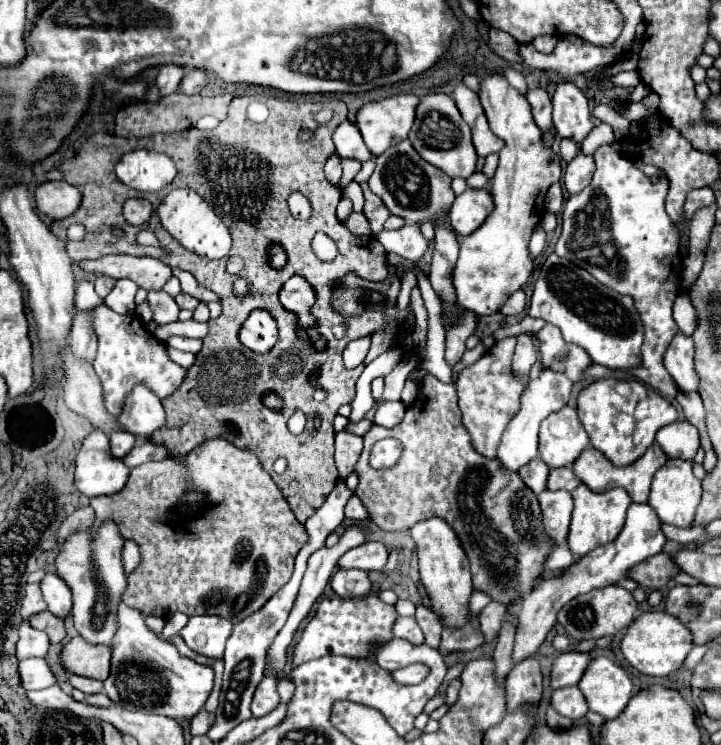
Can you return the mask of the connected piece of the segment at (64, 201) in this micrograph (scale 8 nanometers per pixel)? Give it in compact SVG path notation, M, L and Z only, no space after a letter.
M48 181L36 189L38 211L50 219L64 219L72 215L82 203L82 193L66 181Z

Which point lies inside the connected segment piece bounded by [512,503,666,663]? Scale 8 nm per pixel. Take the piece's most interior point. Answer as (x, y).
(642, 537)

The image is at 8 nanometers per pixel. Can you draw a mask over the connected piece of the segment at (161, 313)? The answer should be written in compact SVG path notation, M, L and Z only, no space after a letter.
M160 289L160 291L148 291L148 299L146 301L148 301L150 309L152 309L152 321L156 325L178 321L180 307L176 305L174 297L170 297L164 289Z

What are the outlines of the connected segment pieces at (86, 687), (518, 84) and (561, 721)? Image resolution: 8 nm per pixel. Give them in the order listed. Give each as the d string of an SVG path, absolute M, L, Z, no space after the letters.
M70 675L70 683L74 689L84 691L86 695L90 693L100 693L102 691L102 683L96 679L88 679L88 677L80 677L80 675Z
M506 67L506 69L504 69L504 75L506 75L506 79L508 79L508 81L512 81L512 83L514 83L514 87L516 87L518 91L526 93L526 81L524 81L524 75L522 75L518 69Z
M552 707L546 709L546 723L548 723L550 727L554 727L554 729L566 729L566 727L572 725L570 719L566 719L566 717L562 717L562 715L556 715L556 711L554 711Z

